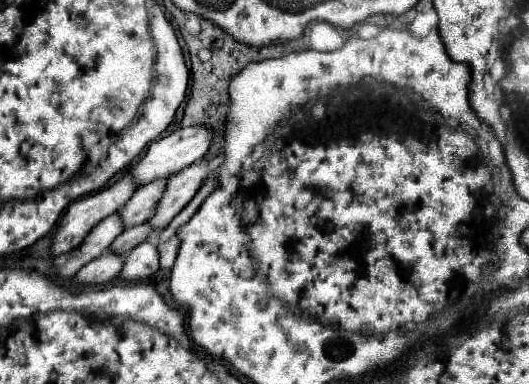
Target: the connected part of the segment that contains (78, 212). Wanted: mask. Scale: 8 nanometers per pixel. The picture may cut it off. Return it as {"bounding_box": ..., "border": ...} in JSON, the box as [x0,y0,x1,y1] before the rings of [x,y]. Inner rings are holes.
{"bounding_box":[51,172,139,256],"border":[[[127,172],[121,180],[117,180],[117,182],[111,184],[109,188],[105,188],[103,192],[99,190],[99,192],[95,192],[95,194],[91,194],[91,196],[85,196],[85,198],[81,198],[81,200],[75,200],[75,202],[67,208],[63,220],[59,222],[57,234],[55,234],[55,238],[53,238],[51,254],[53,254],[53,256],[59,256],[59,254],[65,254],[65,252],[77,248],[77,246],[85,240],[85,236],[91,232],[91,228],[93,228],[95,224],[99,224],[99,220],[103,220],[103,218],[119,212],[119,210],[125,206],[125,202],[135,194],[137,188],[139,188],[139,186],[137,186],[133,174]]]}

